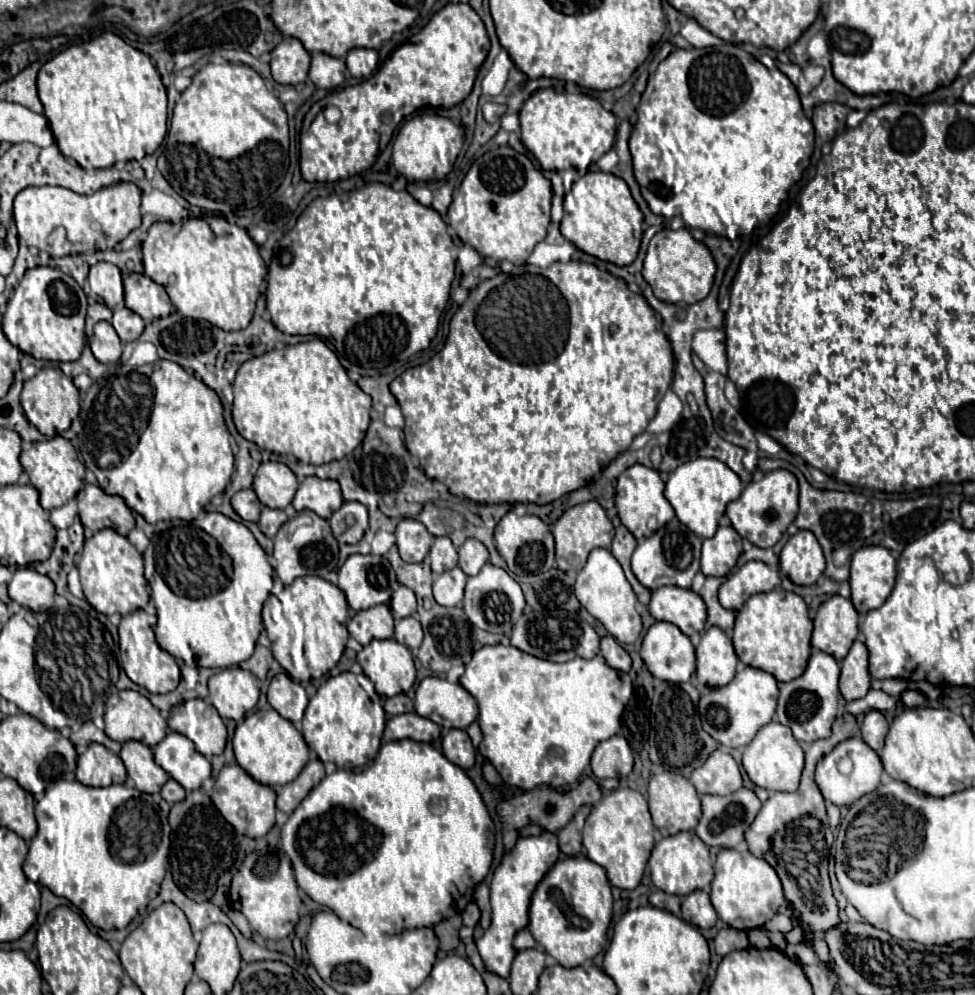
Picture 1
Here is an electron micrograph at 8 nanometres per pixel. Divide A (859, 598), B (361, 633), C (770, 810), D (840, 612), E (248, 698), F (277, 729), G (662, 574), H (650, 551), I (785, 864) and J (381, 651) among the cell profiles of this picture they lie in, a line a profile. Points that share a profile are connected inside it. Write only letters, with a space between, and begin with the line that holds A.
A
B
C I
D
E
F
G H
J

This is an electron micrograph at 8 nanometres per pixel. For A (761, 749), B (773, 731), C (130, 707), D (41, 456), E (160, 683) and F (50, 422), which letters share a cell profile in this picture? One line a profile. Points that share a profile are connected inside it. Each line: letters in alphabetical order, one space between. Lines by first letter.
A B
C
D
E
F

